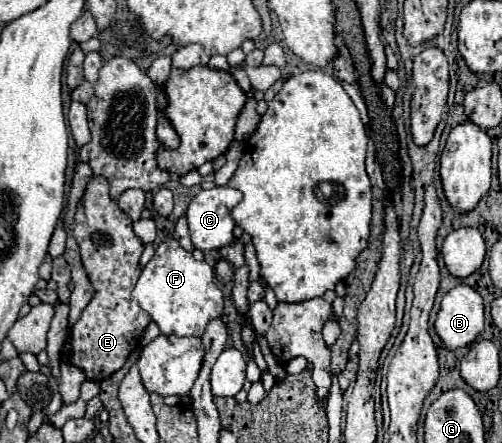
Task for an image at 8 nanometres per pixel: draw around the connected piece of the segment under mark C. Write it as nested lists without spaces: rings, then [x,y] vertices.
[[[215,186],[211,190],[201,190],[191,200],[185,216],[187,216],[187,224],[189,224],[191,242],[197,250],[217,250],[235,240],[235,236],[233,236],[235,220],[233,220],[231,212],[239,202],[241,202],[241,192],[231,186],[221,186],[221,188]]]

